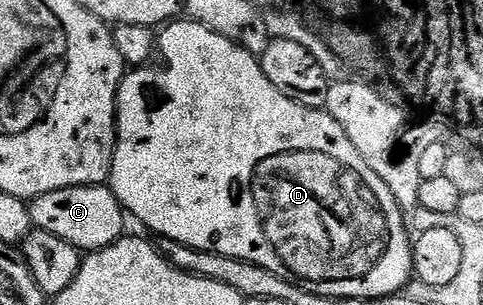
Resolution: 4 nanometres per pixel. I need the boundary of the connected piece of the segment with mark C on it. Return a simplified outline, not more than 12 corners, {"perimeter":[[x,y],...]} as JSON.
{"perimeter":[[109,186],[64,188],[29,204],[34,229],[85,254],[127,232]]}

